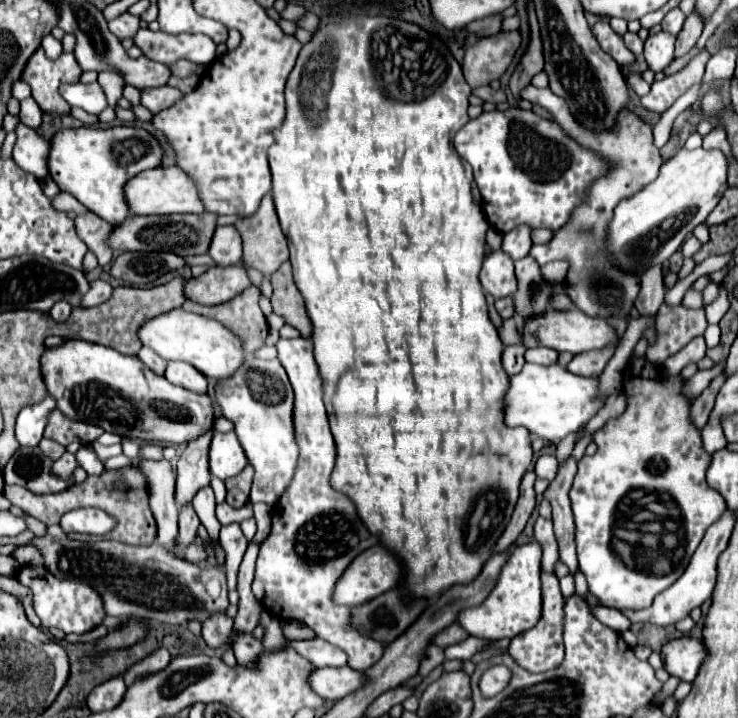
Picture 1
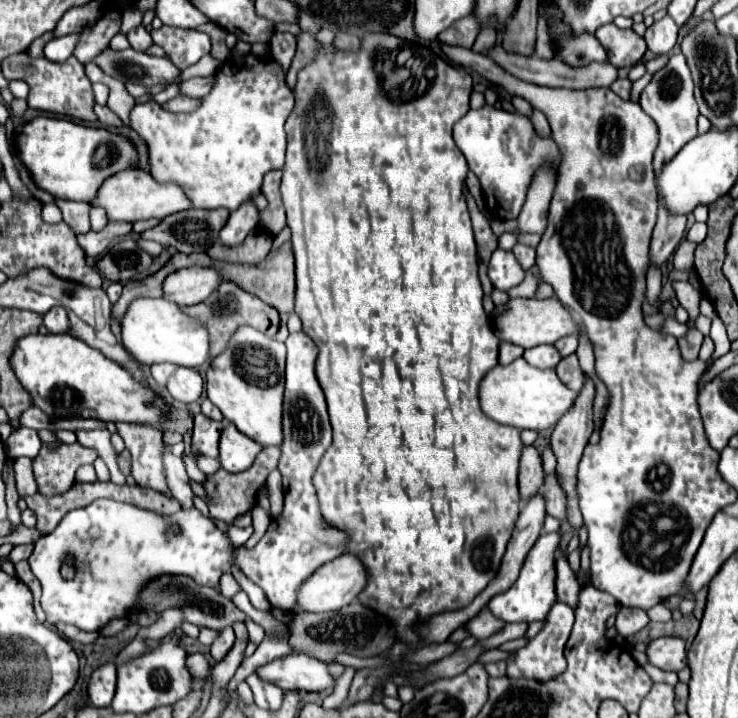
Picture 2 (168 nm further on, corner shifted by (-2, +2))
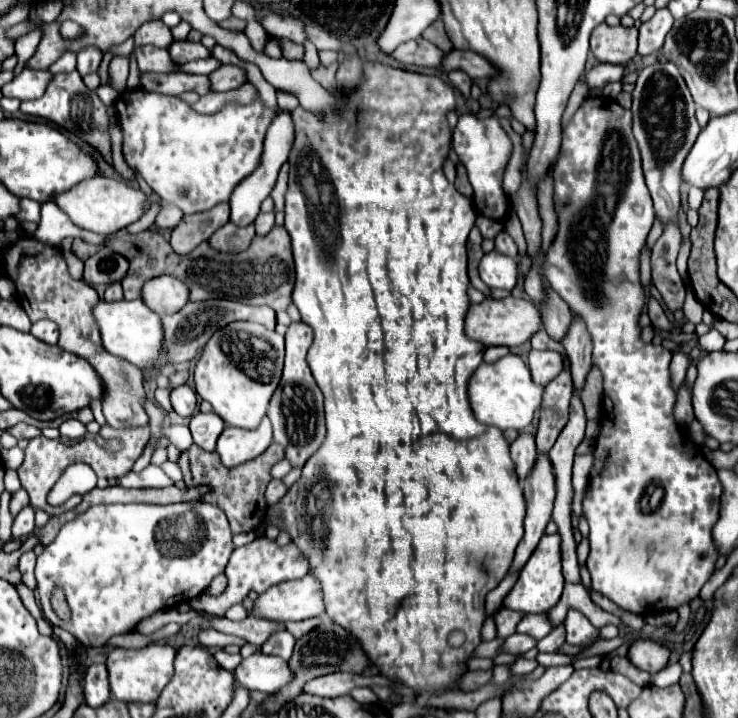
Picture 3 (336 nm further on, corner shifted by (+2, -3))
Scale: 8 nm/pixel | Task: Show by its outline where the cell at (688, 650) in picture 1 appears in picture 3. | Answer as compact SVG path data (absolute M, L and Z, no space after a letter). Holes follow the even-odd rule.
M635 641L631 647L629 647L629 661L641 669L641 671L647 671L647 673L659 673L661 669L667 667L669 663L669 655L671 655L671 649L665 645L665 643L659 643L659 641Z

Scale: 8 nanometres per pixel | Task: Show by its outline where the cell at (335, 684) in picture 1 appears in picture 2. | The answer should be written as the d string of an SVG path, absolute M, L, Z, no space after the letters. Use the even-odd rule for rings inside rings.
M289 654L269 664L259 666L255 672L263 676L263 680L271 680L271 684L279 686L283 692L293 690L307 690L307 692L321 692L333 686L333 678L327 672L327 664L305 656L305 654Z

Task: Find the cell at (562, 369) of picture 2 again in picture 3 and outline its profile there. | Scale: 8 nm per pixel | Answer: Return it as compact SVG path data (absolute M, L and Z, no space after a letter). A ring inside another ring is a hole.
M563 367L563 371L555 377L555 381L551 381L545 387L539 431L535 435L539 453L549 453L549 449L557 441L559 433L567 425L569 401L571 401L571 375L569 375L567 367Z

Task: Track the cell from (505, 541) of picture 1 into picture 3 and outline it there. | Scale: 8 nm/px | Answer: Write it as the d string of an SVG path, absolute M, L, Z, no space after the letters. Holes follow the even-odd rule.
M521 433L513 443L511 443L511 459L515 463L515 473L519 481L523 481L531 469L537 463L537 447L535 447L535 437Z

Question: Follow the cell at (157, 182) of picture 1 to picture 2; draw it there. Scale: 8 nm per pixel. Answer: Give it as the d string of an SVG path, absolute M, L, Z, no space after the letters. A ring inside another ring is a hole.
M127 168L123 172L117 172L115 176L109 176L101 184L99 194L95 194L91 206L103 208L107 212L107 220L111 222L137 222L149 218L165 218L169 214L187 210L191 208L191 200L177 184L159 184L151 178L149 172L139 168Z

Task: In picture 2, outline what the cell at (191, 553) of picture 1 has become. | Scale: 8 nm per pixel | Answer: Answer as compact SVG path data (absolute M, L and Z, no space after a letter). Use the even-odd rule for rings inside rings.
M99 498L87 508L71 510L51 534L41 536L35 542L33 554L29 556L29 564L43 588L41 606L49 624L65 622L85 632L99 632L111 620L125 618L133 612L135 596L139 596L139 588L143 588L151 576L191 576L197 584L207 584L213 588L219 586L219 578L233 566L233 544L229 536L217 528L215 520L203 516L197 508L181 508L171 516L159 516L157 512L147 512L127 502ZM67 558L73 560L73 580L63 580L59 574L61 564Z

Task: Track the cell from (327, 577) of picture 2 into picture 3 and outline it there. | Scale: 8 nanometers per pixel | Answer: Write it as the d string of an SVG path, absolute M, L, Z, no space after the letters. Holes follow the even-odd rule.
M307 573L301 579L285 581L259 595L255 601L255 615L271 621L305 621L325 613L323 585Z

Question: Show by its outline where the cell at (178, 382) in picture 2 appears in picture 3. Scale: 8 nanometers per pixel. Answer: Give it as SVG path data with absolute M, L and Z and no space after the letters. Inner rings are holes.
M189 385L175 387L171 391L171 405L173 405L173 411L179 413L181 417L191 417L197 409L197 395Z

